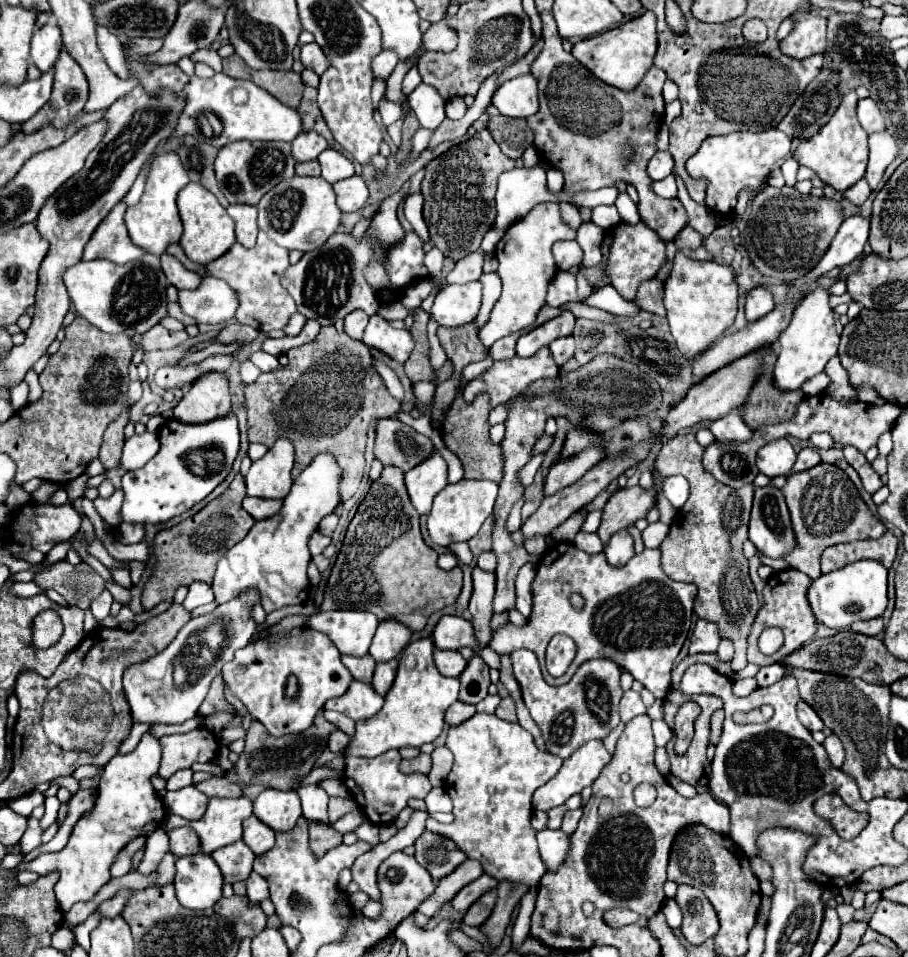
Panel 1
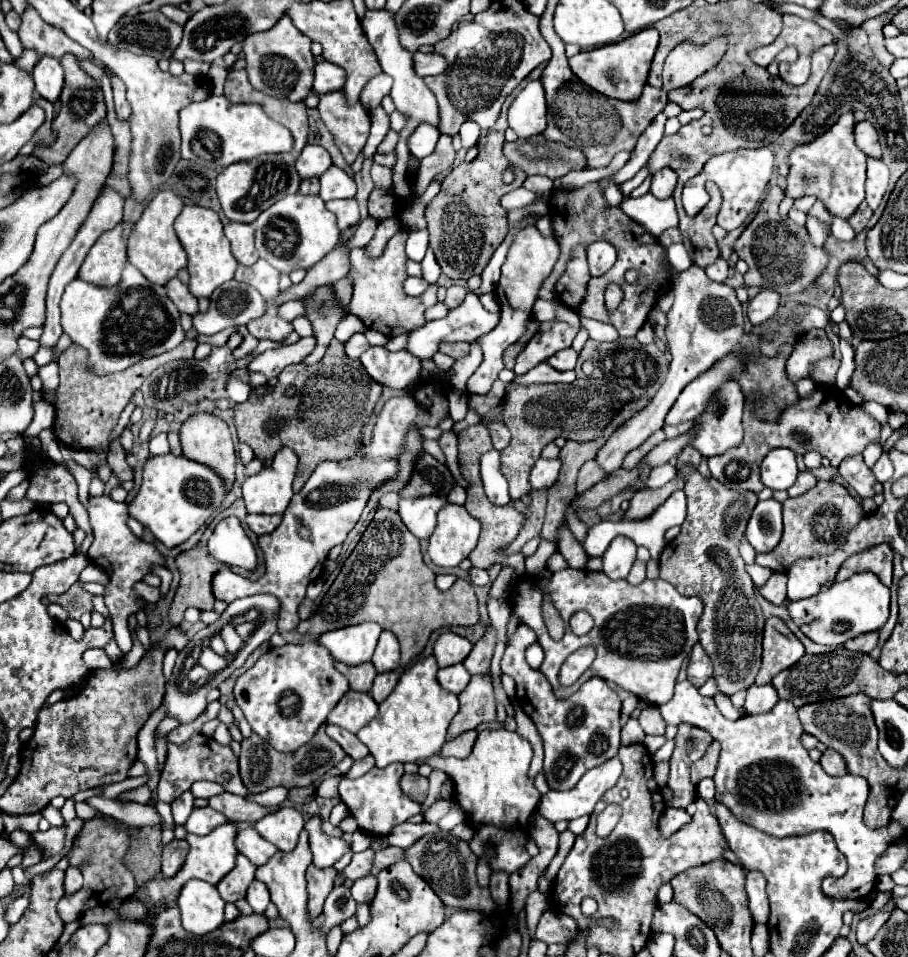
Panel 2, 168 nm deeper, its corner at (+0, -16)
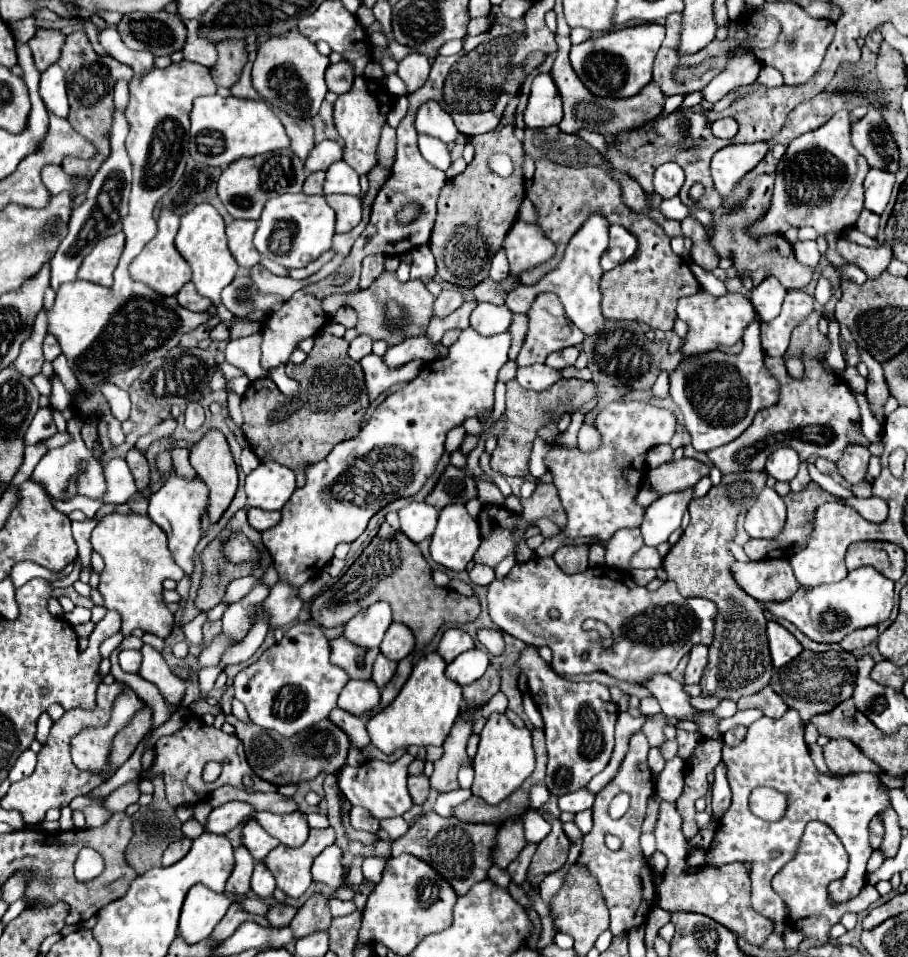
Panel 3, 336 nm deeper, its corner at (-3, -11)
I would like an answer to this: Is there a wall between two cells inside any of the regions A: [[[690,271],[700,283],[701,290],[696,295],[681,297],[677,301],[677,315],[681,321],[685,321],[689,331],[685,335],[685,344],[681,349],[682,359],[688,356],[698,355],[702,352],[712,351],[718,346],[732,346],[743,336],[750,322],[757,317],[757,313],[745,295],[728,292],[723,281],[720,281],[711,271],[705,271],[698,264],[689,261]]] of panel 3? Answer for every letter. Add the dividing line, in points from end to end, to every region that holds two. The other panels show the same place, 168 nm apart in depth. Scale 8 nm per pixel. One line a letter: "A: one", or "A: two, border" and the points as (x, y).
A: two, border (701, 288), (705, 288), (715, 296), (728, 292)

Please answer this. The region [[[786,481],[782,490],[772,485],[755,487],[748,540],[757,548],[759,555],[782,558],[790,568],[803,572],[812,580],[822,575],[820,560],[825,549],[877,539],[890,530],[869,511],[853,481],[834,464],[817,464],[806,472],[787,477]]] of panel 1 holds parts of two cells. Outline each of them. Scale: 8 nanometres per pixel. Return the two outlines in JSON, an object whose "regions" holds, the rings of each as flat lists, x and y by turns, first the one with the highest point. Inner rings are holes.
{"regions":[[[821,463,814,468,794,474,786,478,787,483,783,486,781,493,785,497,787,509,791,518,791,525,795,535,796,546,782,557,794,570,803,572,812,580,822,575,821,562,822,554,825,549,831,546,856,542,859,540,877,539,883,536,884,532,890,530,887,524,872,514,865,504,863,498,859,495,857,487,853,481,841,468,834,464]],[[772,485,755,487,748,525,748,540,757,548,759,555,769,556,771,559,782,558,796,546,787,503,779,488]]]}

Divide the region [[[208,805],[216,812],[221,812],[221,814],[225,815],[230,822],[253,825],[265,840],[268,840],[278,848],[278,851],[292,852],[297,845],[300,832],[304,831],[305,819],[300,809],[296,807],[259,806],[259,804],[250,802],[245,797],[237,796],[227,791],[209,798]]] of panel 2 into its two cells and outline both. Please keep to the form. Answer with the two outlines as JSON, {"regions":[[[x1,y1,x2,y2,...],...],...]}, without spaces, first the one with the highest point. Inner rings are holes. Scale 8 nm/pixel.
{"regions":[[[227,791,209,798,208,805,216,812,225,815,230,822,248,823,250,825,257,823,263,816,278,810,277,806,259,806,259,804,250,802,245,797]],[[280,806,252,825,278,851,292,852,300,832,304,831,305,819,299,808]]]}

